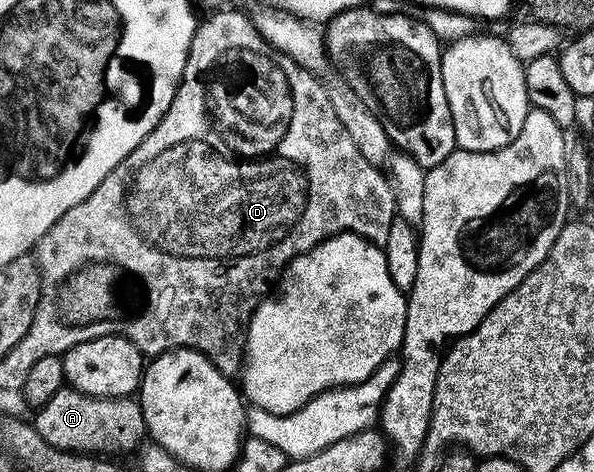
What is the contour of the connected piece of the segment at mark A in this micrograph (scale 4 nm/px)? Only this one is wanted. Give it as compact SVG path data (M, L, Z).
M70 384L64 386L61 392L53 396L44 406L38 407L33 425L41 440L58 450L67 450L71 454L90 454L92 456L121 456L138 451L148 437L147 425L143 409L138 397L129 398L102 398L101 396L89 396L82 394L80 390L74 390Z

